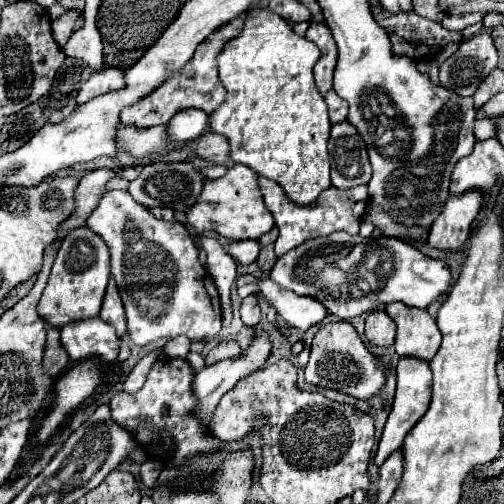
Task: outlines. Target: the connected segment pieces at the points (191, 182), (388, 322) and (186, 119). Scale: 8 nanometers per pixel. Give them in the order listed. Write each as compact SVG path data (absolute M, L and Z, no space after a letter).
M155 162L153 166L145 166L137 180L129 182L129 194L143 206L171 206L173 210L189 210L203 192L203 176L191 162Z
M383 310L367 314L365 336L373 346L391 346L395 342L395 322Z
M181 110L167 122L167 140L187 142L195 140L207 128L207 114L203 110Z

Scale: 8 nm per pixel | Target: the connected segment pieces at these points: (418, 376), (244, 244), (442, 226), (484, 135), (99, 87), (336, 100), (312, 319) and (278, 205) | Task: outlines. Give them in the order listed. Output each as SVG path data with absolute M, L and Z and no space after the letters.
M401 358L397 364L397 392L395 392L395 402L391 408L391 414L387 418L377 454L375 454L375 464L381 466L393 452L401 450L403 438L407 432L421 420L421 416L427 412L429 402L431 402L432 372L429 368L429 362L417 360L417 358Z
M235 240L235 242L229 242L227 252L231 254L235 262L251 264L259 256L259 242L257 240Z
M465 192L461 196L449 196L447 204L445 204L445 210L437 216L433 228L431 228L431 234L427 238L427 244L431 248L439 248L439 250L445 250L445 252L461 252L467 244L467 238L469 238L469 228L481 208L481 202L483 202L483 196L479 192Z
M485 118L485 120L475 120L475 136L479 138L479 140L487 140L487 138L491 138L493 134L495 134L495 122L491 122L489 118Z
M103 68L101 72L93 74L81 86L81 90L77 94L77 104L85 104L85 102L89 102L95 96L101 96L101 94L107 94L107 92L113 92L113 90L119 90L125 84L123 74L125 72L121 68Z
M329 90L327 94L325 94L325 102L327 102L327 106L329 106L329 118L331 118L331 122L335 124L335 122L341 122L343 118L347 118L347 102L343 100L343 98L339 98L337 94L335 94L335 90Z
M271 278L239 288L239 296L241 298L261 296L269 306L277 310L277 314L289 326L297 330L307 330L327 316L327 310L323 308L321 302L317 302L311 296L297 296L291 290L283 290L275 282L271 282Z
M259 178L257 180L259 188L261 188L261 194L263 194L263 200L265 200L265 206L267 210L273 214L275 218L275 224L279 228L279 238L275 242L275 256L279 258L281 254L293 250L295 246L307 242L307 238L319 238L319 236L327 236L331 232L337 232L337 230L345 230L349 234L357 234L359 232L359 224L363 220L363 214L365 214L365 208L369 204L369 194L367 194L367 186L357 186L353 190L337 190L337 188L327 188L313 204L309 206L297 206L293 204L283 188L277 186L277 182L271 182L267 178Z

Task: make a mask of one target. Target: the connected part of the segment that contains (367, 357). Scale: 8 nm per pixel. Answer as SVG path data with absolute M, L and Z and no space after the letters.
M349 322L325 324L317 330L311 346L311 358L305 366L305 380L321 388L333 388L337 392L369 400L385 386L385 366L379 356L369 352Z

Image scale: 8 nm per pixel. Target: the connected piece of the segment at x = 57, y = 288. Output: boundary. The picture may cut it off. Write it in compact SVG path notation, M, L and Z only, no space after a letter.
M75 228L63 238L63 242L57 250L57 258L55 258L49 282L39 300L37 312L43 322L47 322L55 328L63 328L77 320L95 318L101 310L107 282L109 282L107 244L95 232L91 232L87 228Z

